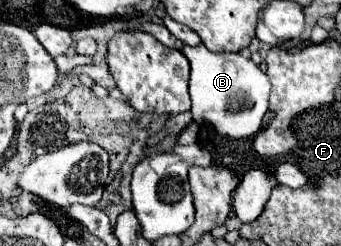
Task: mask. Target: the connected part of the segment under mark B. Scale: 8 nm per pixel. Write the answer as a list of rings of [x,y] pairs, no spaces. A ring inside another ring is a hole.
[[[204,44],[184,46],[184,56],[190,62],[190,98],[192,98],[192,116],[198,124],[208,122],[220,134],[230,138],[248,138],[260,130],[262,118],[268,110],[270,82],[268,76],[242,54],[216,54],[210,52]]]

